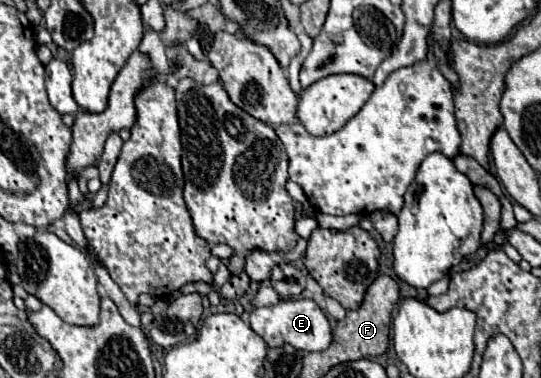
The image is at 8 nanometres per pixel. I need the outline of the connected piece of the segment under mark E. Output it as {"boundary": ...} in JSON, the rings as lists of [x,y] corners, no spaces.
{"boundary":[[[311,299],[281,301],[271,307],[255,307],[251,311],[251,329],[265,339],[269,347],[281,347],[285,343],[301,351],[323,351],[331,343],[331,325],[321,307]]]}

